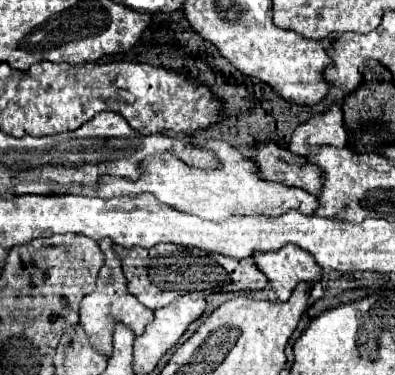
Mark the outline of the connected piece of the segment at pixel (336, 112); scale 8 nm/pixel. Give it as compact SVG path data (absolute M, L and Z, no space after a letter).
M334 104L324 114L318 114L308 122L300 124L290 138L288 150L296 156L308 156L318 154L322 146L344 148L348 144L348 138L350 134L344 124L340 106Z

